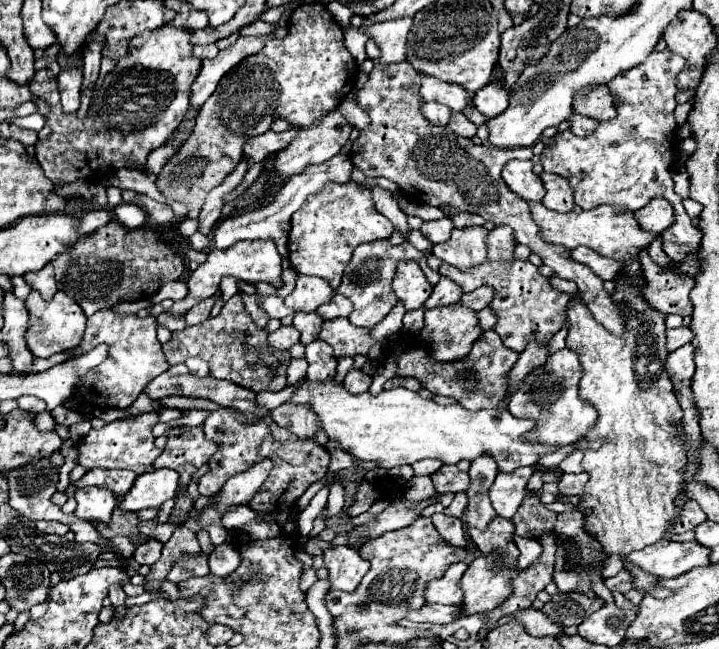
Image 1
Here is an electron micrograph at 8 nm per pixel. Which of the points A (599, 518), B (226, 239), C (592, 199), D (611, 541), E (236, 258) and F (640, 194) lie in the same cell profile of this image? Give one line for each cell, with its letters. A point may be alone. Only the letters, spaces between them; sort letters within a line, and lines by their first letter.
A D
B
C F
E

